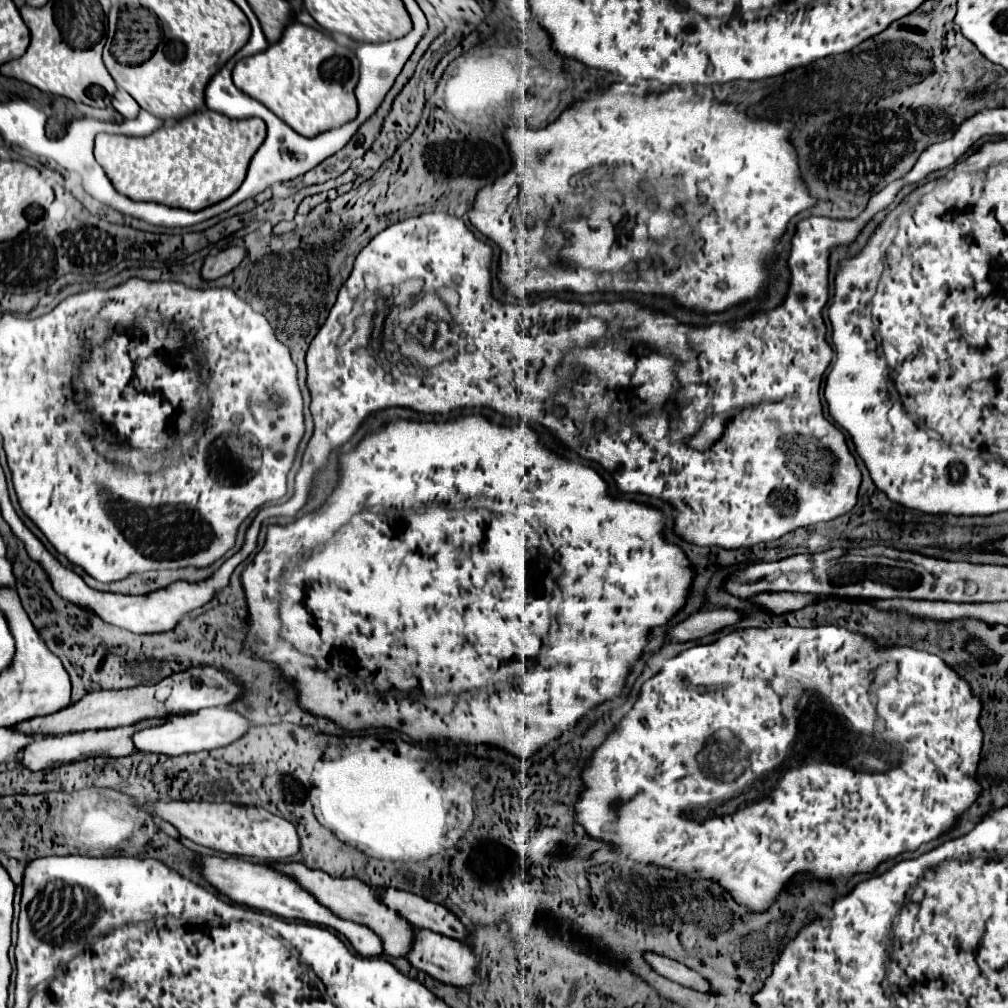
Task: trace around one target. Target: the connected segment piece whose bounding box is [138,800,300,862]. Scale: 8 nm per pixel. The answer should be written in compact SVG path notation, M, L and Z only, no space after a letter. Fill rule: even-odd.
M146 802L138 804L150 816L170 822L184 838L208 846L216 852L226 852L230 856L254 856L264 862L276 862L280 858L294 856L300 850L300 840L296 828L280 816L274 816L258 806L236 806L230 802Z

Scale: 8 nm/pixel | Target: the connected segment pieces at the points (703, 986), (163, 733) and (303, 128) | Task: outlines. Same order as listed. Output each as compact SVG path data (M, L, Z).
M652 952L646 954L646 958L648 958L648 962L652 964L652 968L658 974L662 974L662 976L666 976L666 978L670 978L670 980L686 986L686 988L692 988L692 990L698 990L698 992L712 992L712 994L716 994L710 988L710 982L706 978L702 978L698 972L686 968L684 964L680 964L676 960L670 960L670 958L664 958L664 956L658 956L658 954L652 954Z
M208 708L196 714L170 714L170 716L164 716L164 720L166 722L162 722L160 726L144 728L132 734L132 742L138 746L138 752L182 756L182 754L202 752L202 750L214 750L214 748L228 746L250 728L248 722L238 712L228 708Z
M294 22L286 28L284 38L276 44L272 44L268 50L244 58L236 64L232 78L236 88L240 88L244 94L256 98L262 102L268 110L272 110L280 120L284 120L292 130L298 134L312 138L318 136L320 132L338 128L350 120L356 118L358 114L358 102L354 96L354 88L358 82L358 58L352 48L340 46L336 40L328 38L324 32L304 26L300 22Z

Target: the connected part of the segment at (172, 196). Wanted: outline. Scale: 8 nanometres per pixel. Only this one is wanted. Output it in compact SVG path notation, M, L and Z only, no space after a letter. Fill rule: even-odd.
M206 110L190 114L178 120L170 128L160 128L146 138L130 138L130 136L114 136L114 134L98 134L96 136L96 150L94 156L98 164L104 168L106 176L110 178L112 186L128 196L130 200L144 200L144 202L158 202L172 208L184 210L200 210L220 200L232 196L246 178L248 164L260 144L266 138L266 124L260 118L248 120L232 120L224 114Z

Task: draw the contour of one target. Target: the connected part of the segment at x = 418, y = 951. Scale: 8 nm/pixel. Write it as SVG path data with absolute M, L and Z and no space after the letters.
M416 928L416 946L412 946L412 950L408 950L406 954L406 960L430 974L432 978L444 982L444 984L452 984L452 986L468 986L472 982L476 982L476 974L478 974L478 958L472 954L472 950L464 944L460 944L458 940L454 938L448 938L448 936L442 936L442 934L436 934L432 930L426 930L426 928Z

